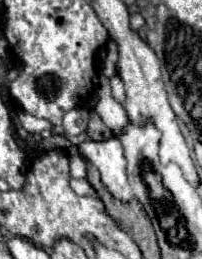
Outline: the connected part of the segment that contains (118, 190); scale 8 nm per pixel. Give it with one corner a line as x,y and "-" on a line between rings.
111,137
107,141
87,141
79,145
83,157
87,157
101,173
105,187
123,203
133,199
129,181
127,181
127,161
123,155
121,141

